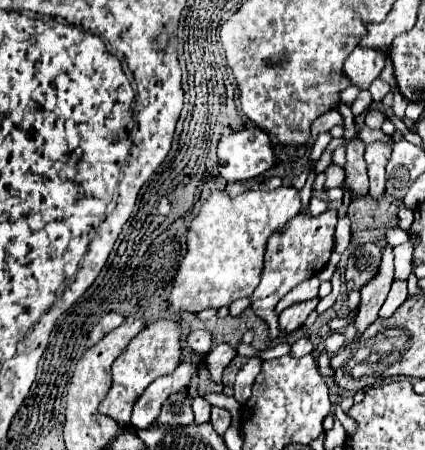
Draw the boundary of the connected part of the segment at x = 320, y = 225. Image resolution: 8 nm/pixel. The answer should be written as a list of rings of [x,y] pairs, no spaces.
[[[328,209],[318,217],[312,217],[308,213],[298,213],[292,217],[282,229],[278,229],[266,243],[266,253],[264,253],[264,269],[262,269],[262,279],[250,297],[252,309],[256,317],[264,319],[268,323],[270,337],[280,335],[278,327],[278,315],[276,315],[276,303],[298,283],[304,279],[314,277],[330,259],[330,253],[334,249],[334,229],[336,229],[336,209]]]

